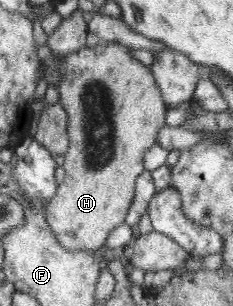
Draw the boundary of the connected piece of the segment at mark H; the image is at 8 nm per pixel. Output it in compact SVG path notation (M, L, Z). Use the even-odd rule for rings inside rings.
M100 42L97 47L82 48L80 51L73 52L71 54L65 55L61 61L56 61L54 53L50 50L48 46L38 47L38 55L41 63L47 62L51 66L61 66L62 69L62 80L58 85L59 90L59 102L61 102L61 107L65 110L66 115L66 130L69 138L68 148L64 155L64 164L65 177L64 181L58 185L56 195L45 205L45 221L49 224L50 233L55 234L57 242L61 244L67 250L85 250L92 252L94 254L100 255L101 252L104 252L106 241L108 235L112 233L115 227L120 226L131 207L131 202L134 201L135 194L135 181L137 177L141 175L141 172L144 171L144 153L153 147L156 144L157 133L159 129L165 125L165 111L167 111L164 106L164 101L153 77L153 72L149 70L145 65L141 65L137 59L130 57L130 49L119 43L107 43Z

